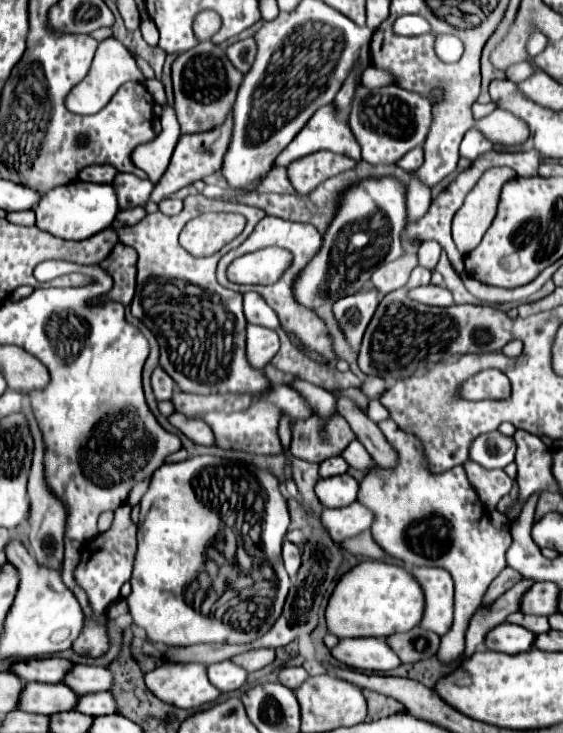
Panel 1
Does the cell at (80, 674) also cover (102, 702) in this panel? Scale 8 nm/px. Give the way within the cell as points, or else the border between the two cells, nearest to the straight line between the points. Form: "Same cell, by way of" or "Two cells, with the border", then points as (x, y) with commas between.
Two cells, with the border (79, 696), (88, 695), (99, 691), (110, 692)

